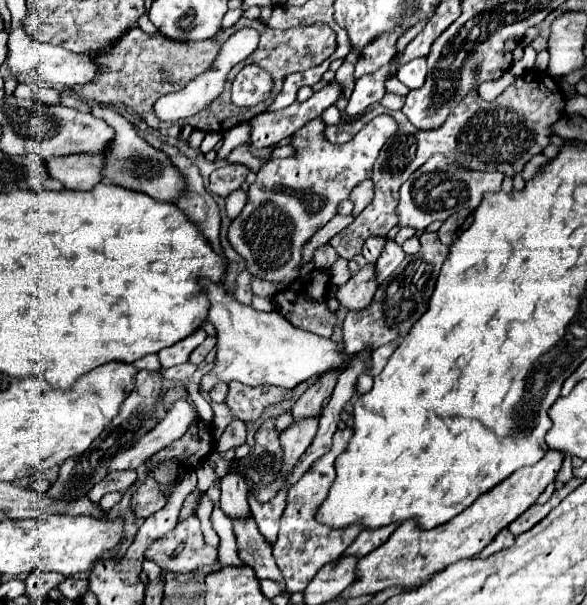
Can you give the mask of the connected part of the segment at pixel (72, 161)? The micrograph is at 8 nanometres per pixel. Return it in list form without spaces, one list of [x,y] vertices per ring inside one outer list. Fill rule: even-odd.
[[[97,154],[53,156],[45,160],[49,176],[59,180],[65,190],[91,190],[97,182],[101,182],[101,164],[103,156]]]

